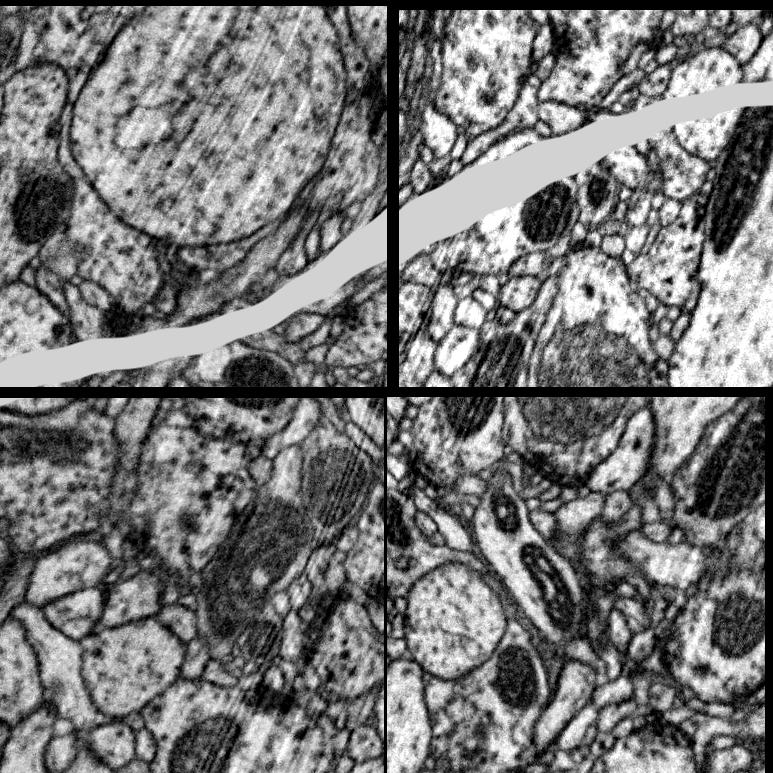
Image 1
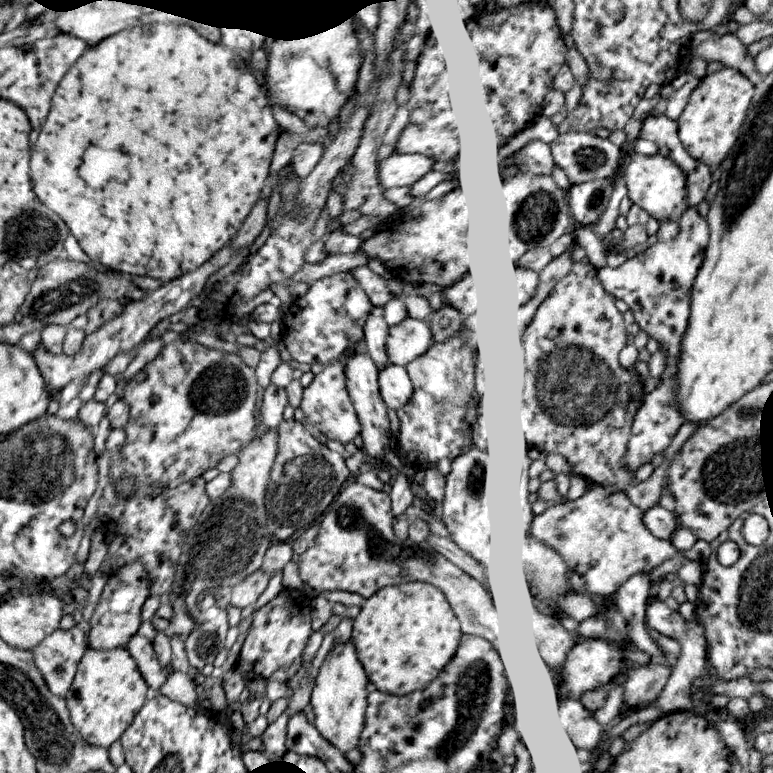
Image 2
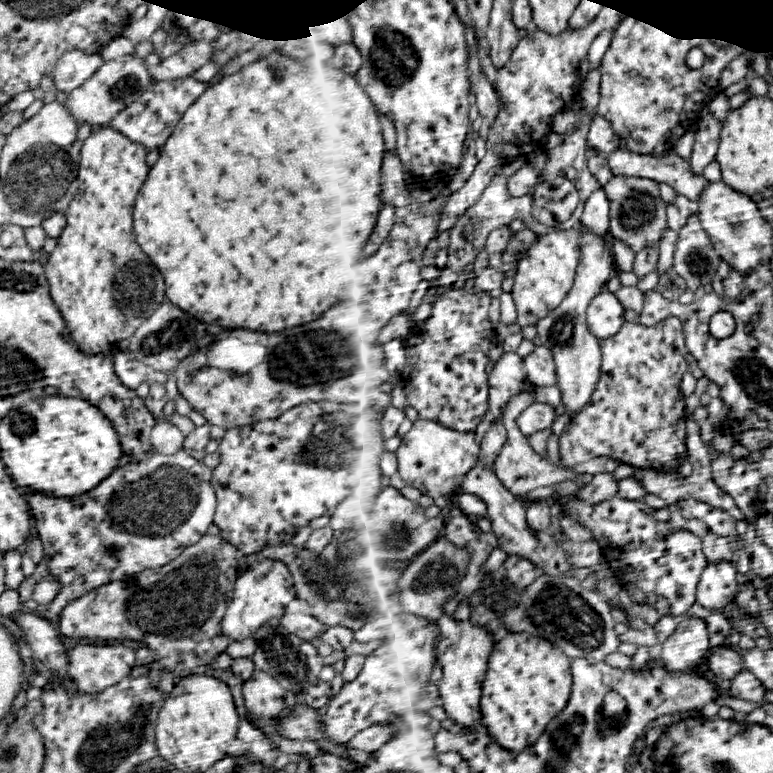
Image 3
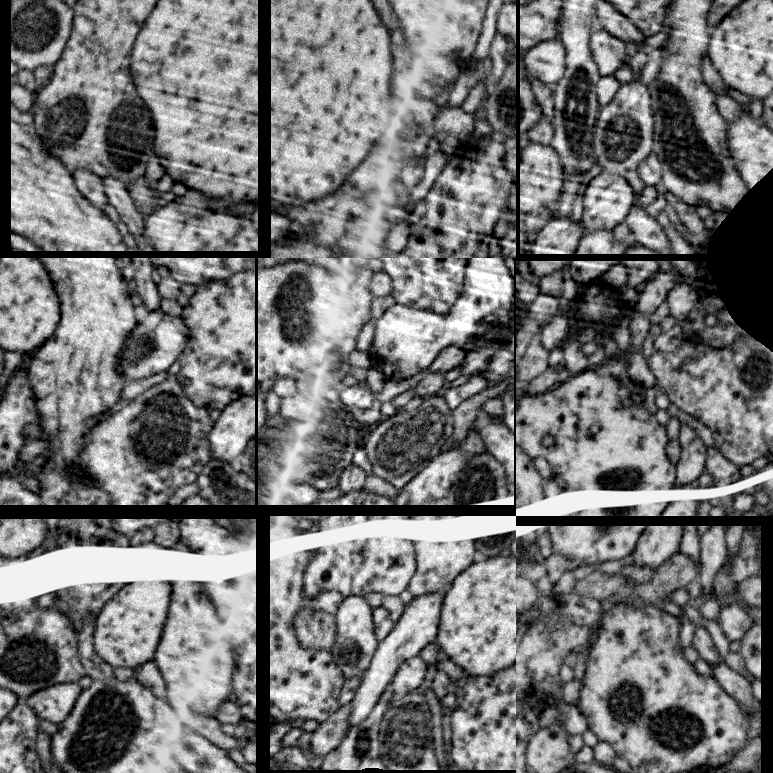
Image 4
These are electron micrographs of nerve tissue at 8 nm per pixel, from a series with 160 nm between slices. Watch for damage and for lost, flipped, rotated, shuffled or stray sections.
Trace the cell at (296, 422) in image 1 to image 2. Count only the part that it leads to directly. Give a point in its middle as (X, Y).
(271, 401)

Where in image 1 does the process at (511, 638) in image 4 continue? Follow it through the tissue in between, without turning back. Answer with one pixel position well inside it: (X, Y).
(453, 617)

